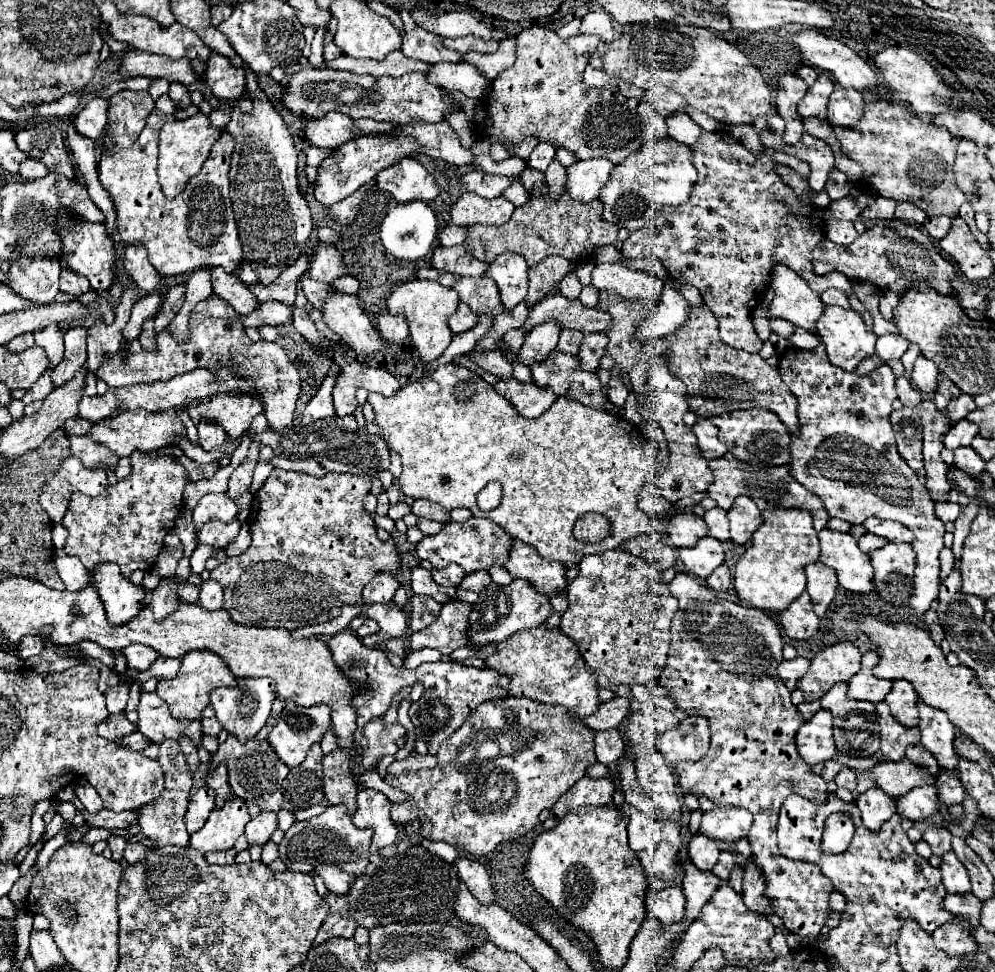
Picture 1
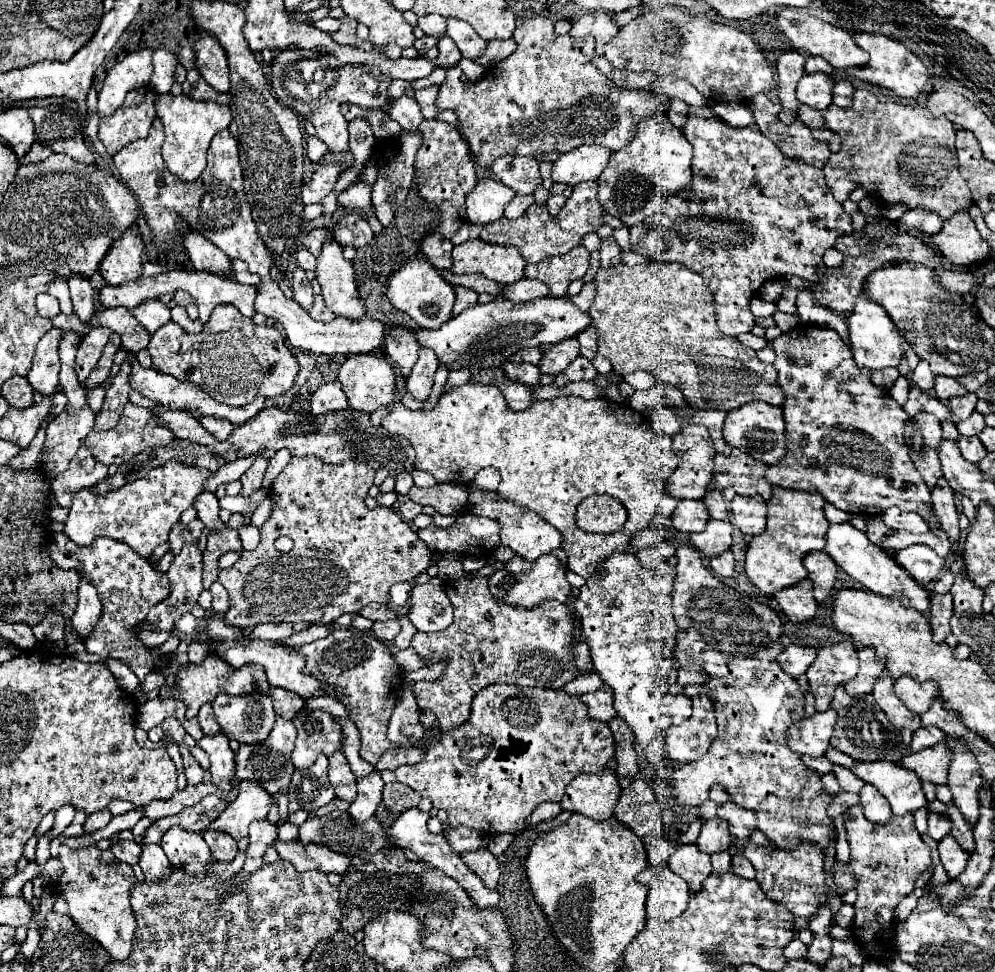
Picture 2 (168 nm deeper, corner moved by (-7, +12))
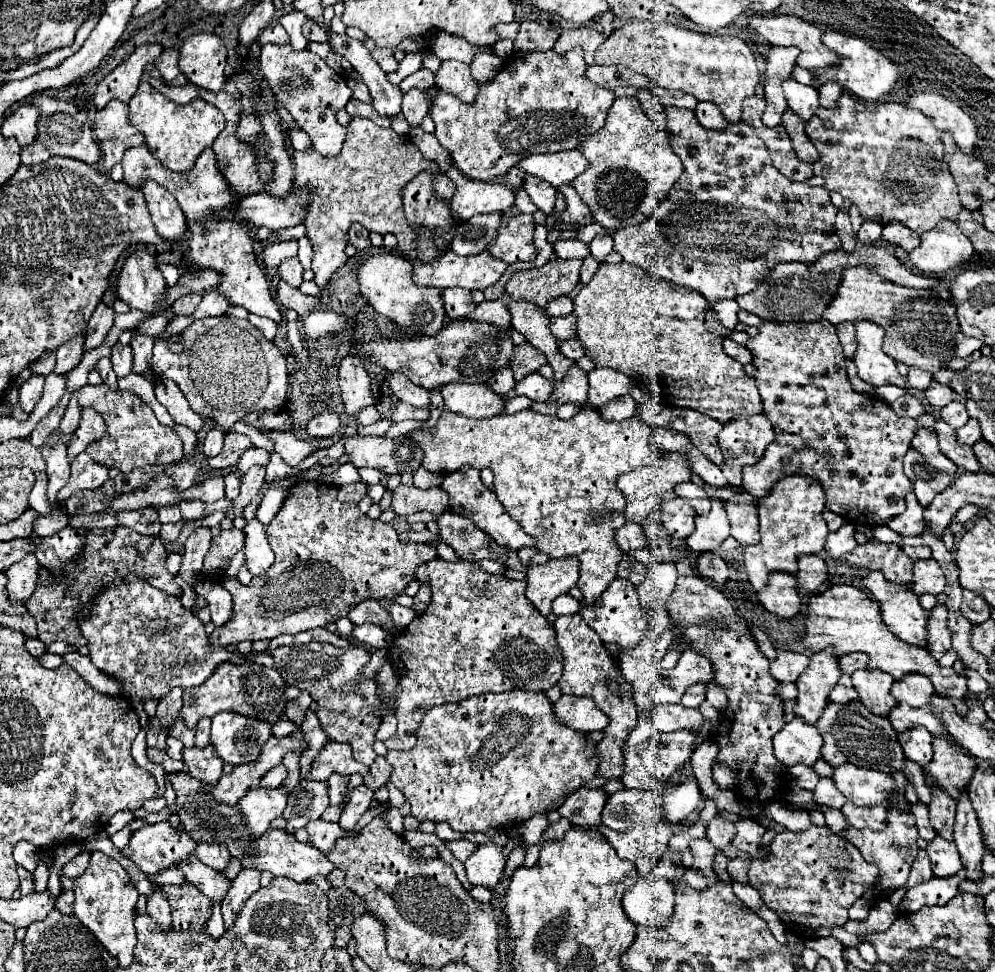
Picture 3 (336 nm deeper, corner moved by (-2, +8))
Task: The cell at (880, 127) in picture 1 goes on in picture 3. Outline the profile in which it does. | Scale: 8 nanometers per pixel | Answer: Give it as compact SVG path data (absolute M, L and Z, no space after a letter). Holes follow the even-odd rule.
M842 95L836 109L818 109L818 113L806 123L806 135L818 149L814 175L824 178L828 191L838 191L844 199L854 203L864 220L872 219L882 225L898 221L922 235L934 229L938 221L954 221L958 217L962 203L954 179L950 177L948 165L938 155L934 155L944 153L940 133L934 129L934 125L930 125L930 119L926 119L916 109L908 109L902 103L870 103L856 101L852 95Z

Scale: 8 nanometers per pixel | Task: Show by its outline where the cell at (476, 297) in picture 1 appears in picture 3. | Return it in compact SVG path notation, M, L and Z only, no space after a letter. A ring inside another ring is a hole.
M562 295L562 297L554 299L554 301L550 301L550 305L546 305L546 313L548 313L548 315L558 315L558 317L570 315L570 313L572 313L572 309L574 309L572 299L570 299L570 297L566 297L566 295Z

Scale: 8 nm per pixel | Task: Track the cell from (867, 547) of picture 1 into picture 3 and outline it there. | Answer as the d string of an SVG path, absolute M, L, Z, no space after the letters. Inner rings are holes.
M902 547L902 551L912 559L912 561L918 561L918 559L930 559L932 553L928 547Z

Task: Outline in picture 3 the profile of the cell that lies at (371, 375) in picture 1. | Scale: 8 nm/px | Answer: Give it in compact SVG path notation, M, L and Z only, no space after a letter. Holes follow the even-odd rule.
M346 355L342 359L338 369L338 383L348 415L358 415L358 411L366 405L376 405L376 397L372 395L370 387L370 377L360 357Z

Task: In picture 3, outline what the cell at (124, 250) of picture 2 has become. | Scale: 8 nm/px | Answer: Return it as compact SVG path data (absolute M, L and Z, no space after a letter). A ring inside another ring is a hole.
M134 251L118 275L116 295L132 309L156 315L166 295L166 281L146 251Z

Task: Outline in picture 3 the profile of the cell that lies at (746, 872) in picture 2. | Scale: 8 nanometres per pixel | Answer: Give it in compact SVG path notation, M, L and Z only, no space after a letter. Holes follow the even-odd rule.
M730 859L728 873L738 883L748 883L748 861L744 859Z

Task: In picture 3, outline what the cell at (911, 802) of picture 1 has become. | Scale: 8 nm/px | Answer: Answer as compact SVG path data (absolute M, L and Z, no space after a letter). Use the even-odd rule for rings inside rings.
M846 763L834 769L832 781L836 783L838 791L856 807L878 803L892 807L890 795L894 789L894 779L888 773L878 773L874 769L862 769Z

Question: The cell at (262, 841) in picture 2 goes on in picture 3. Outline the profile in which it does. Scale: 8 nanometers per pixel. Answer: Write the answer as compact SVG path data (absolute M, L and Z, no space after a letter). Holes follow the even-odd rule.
M242 869L238 877L232 881L230 893L226 895L226 901L222 901L222 917L224 927L230 931L236 923L236 915L242 911L244 903L260 889L260 873L256 869Z

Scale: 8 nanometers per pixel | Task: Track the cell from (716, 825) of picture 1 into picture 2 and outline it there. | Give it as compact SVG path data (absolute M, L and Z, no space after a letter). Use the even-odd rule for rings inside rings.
M731 801L723 803L717 809L717 815L729 823L729 831L737 839L747 839L757 829L755 827L755 813L751 813L751 809L739 807L737 803L731 803Z

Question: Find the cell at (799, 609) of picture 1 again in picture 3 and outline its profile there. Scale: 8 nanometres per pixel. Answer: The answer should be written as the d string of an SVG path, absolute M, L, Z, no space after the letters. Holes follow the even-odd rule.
M772 573L766 587L758 591L758 601L766 611L790 619L800 611L800 595L796 589L796 577L788 573Z

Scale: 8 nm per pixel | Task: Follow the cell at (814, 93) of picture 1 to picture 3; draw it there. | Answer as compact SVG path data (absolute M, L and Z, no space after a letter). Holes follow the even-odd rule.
M792 77L782 83L788 109L794 111L802 121L808 121L818 111L818 91L814 87L802 85Z

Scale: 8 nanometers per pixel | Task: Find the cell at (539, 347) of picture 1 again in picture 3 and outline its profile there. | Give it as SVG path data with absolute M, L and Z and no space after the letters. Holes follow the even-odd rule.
M506 365L506 367L498 369L498 373L494 373L494 375L490 377L488 387L490 387L496 395L502 395L502 397L508 395L508 391L514 387L514 377L512 377L512 373L510 373L510 367Z

